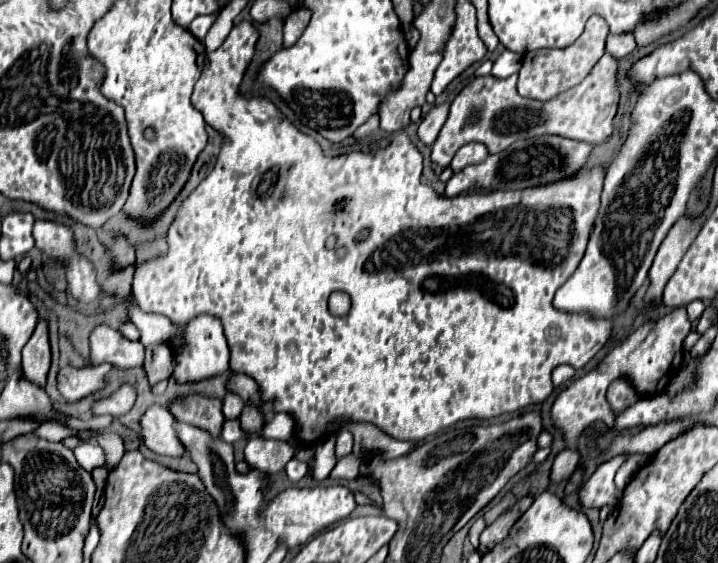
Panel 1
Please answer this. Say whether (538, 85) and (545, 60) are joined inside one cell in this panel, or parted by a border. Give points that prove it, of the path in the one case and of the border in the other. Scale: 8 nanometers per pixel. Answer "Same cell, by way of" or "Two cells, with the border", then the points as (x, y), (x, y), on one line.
Same cell, by way of (536, 65)

